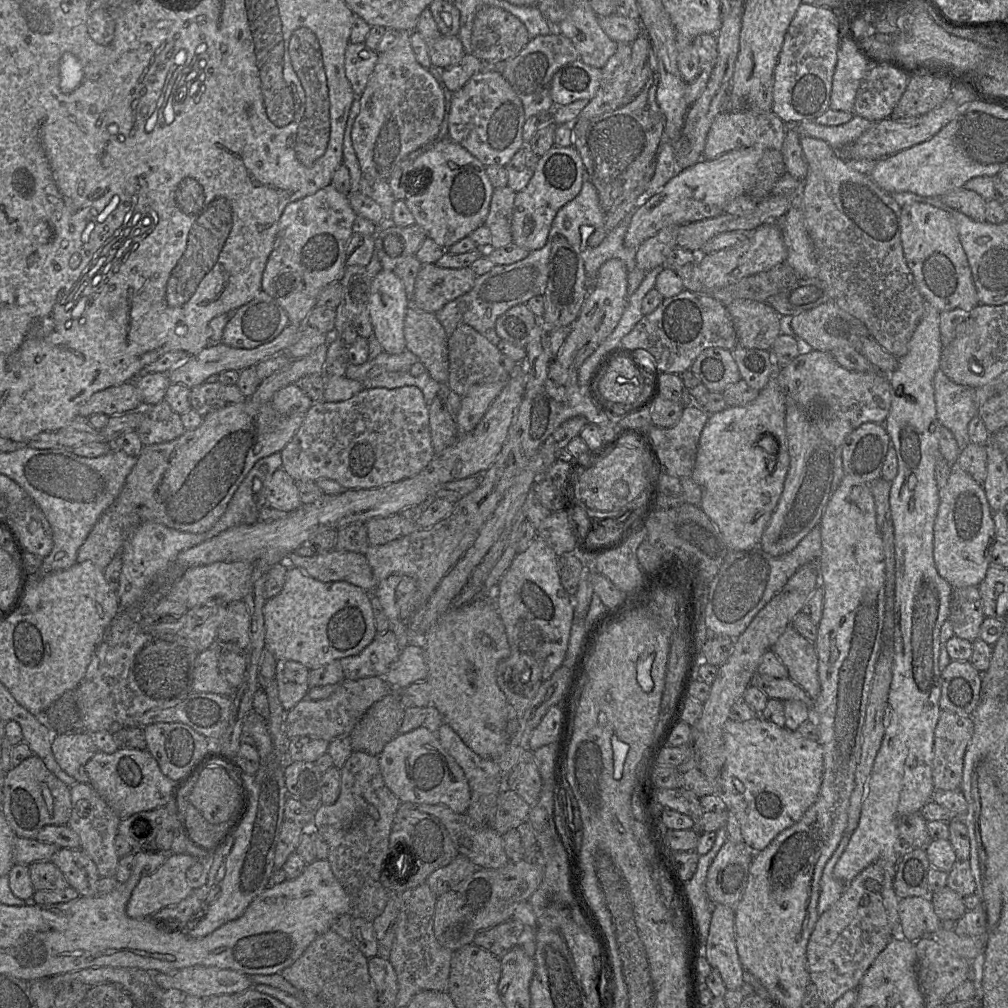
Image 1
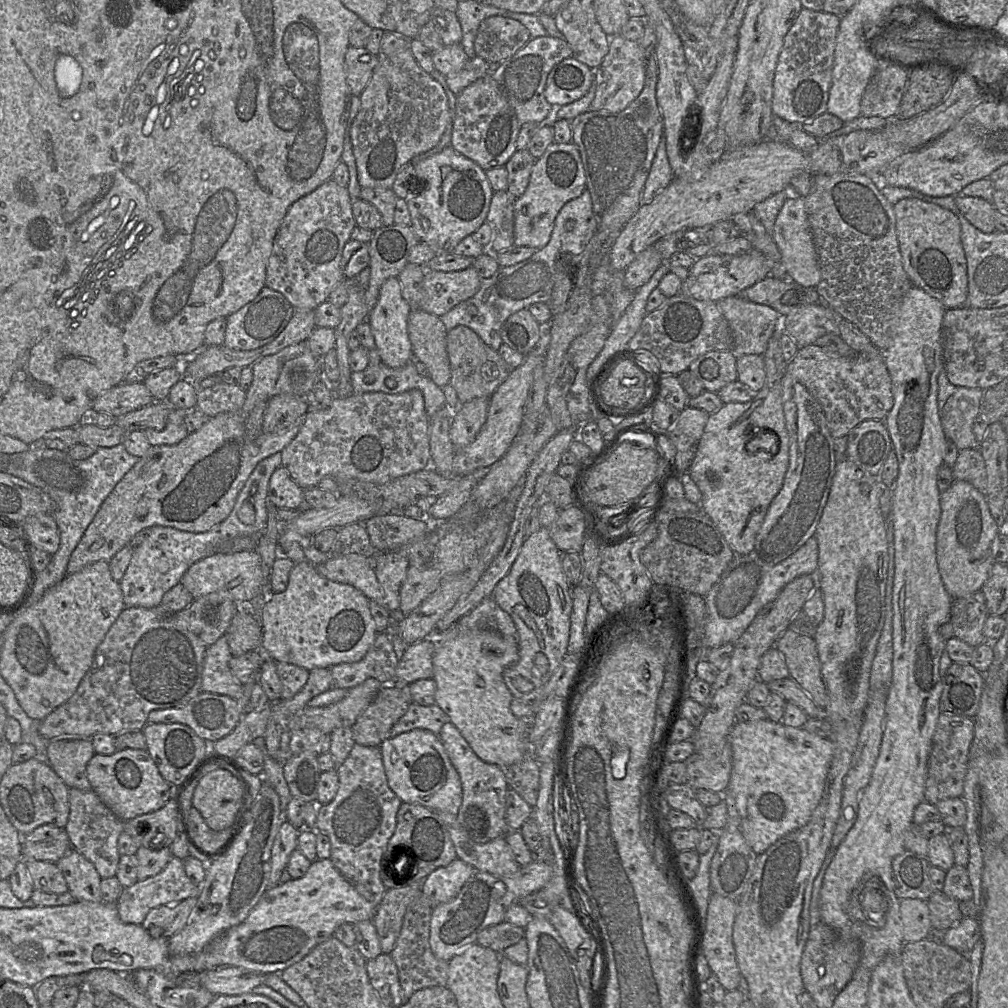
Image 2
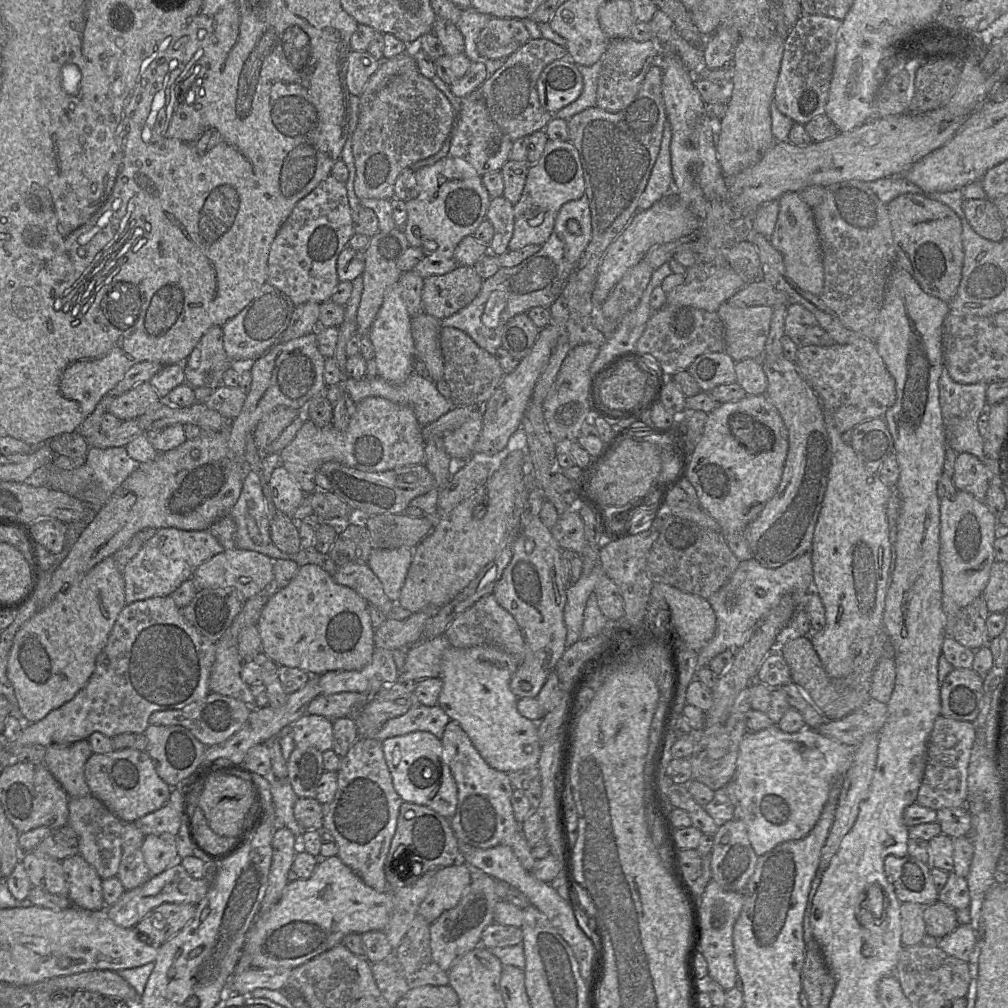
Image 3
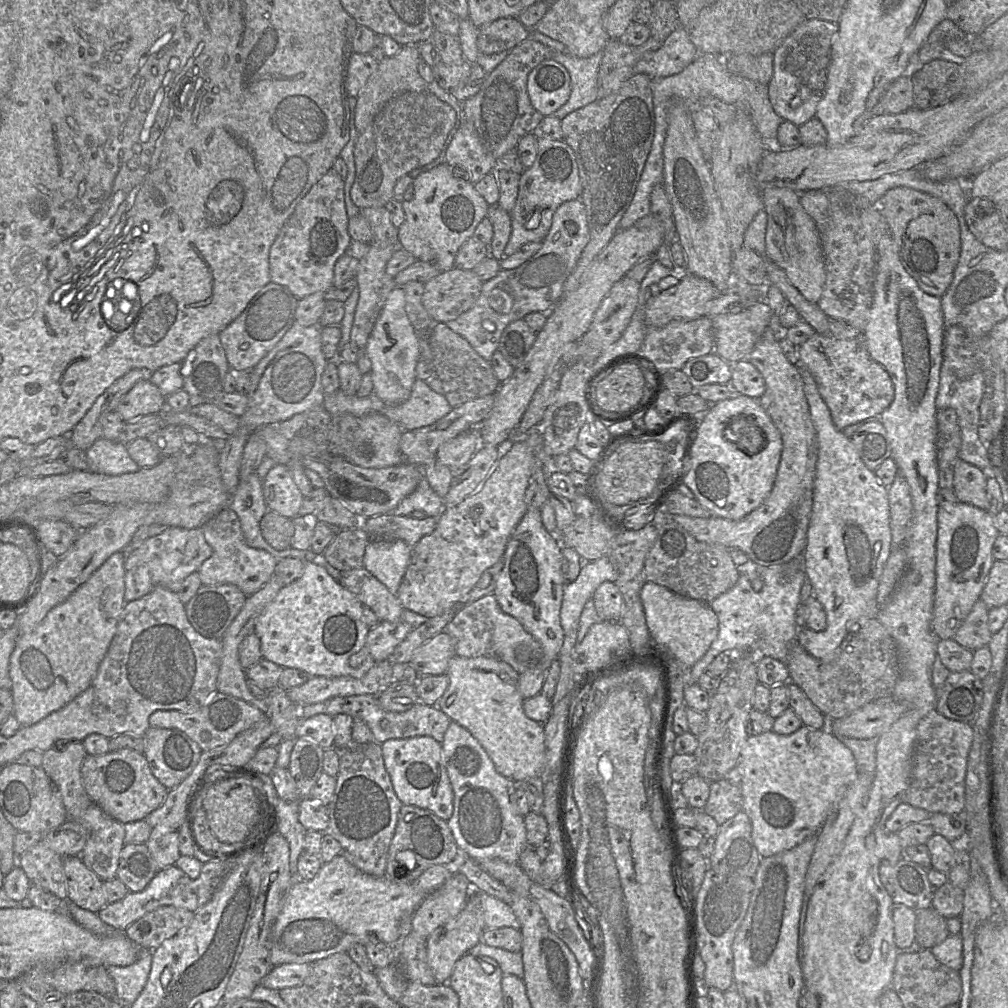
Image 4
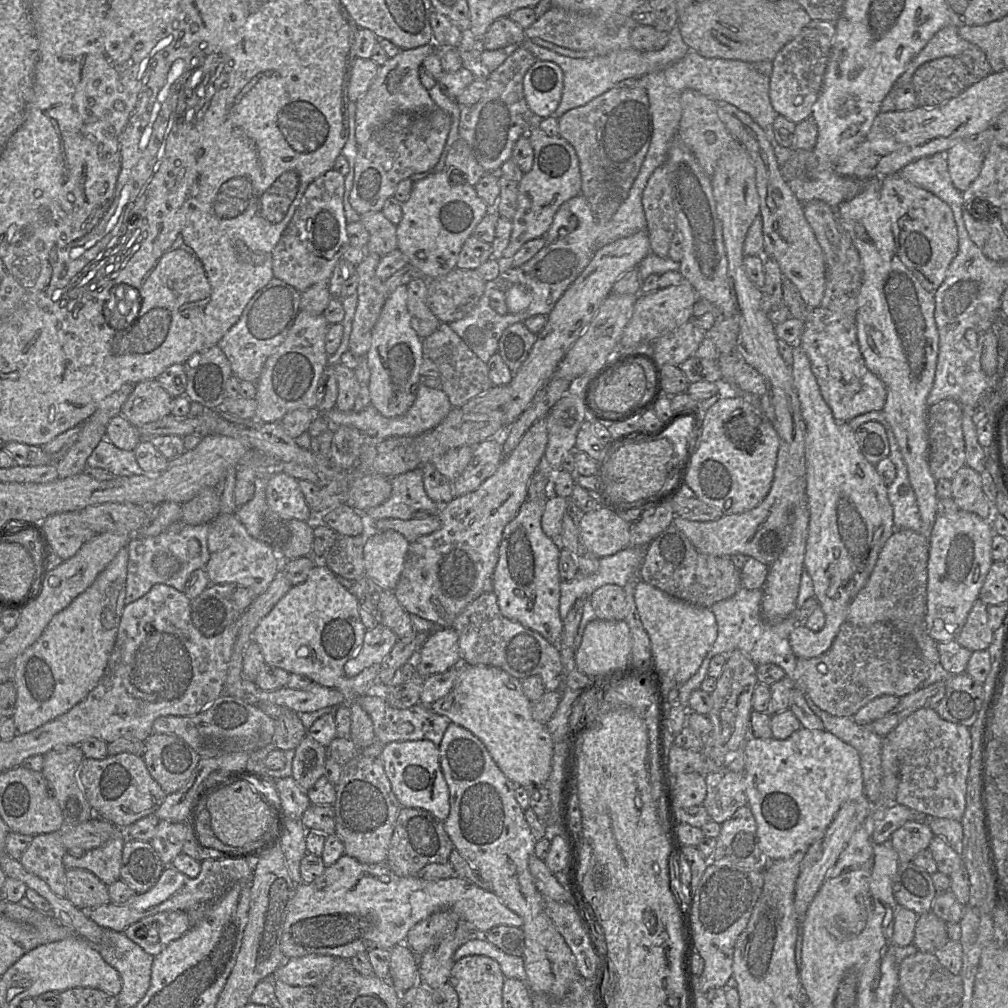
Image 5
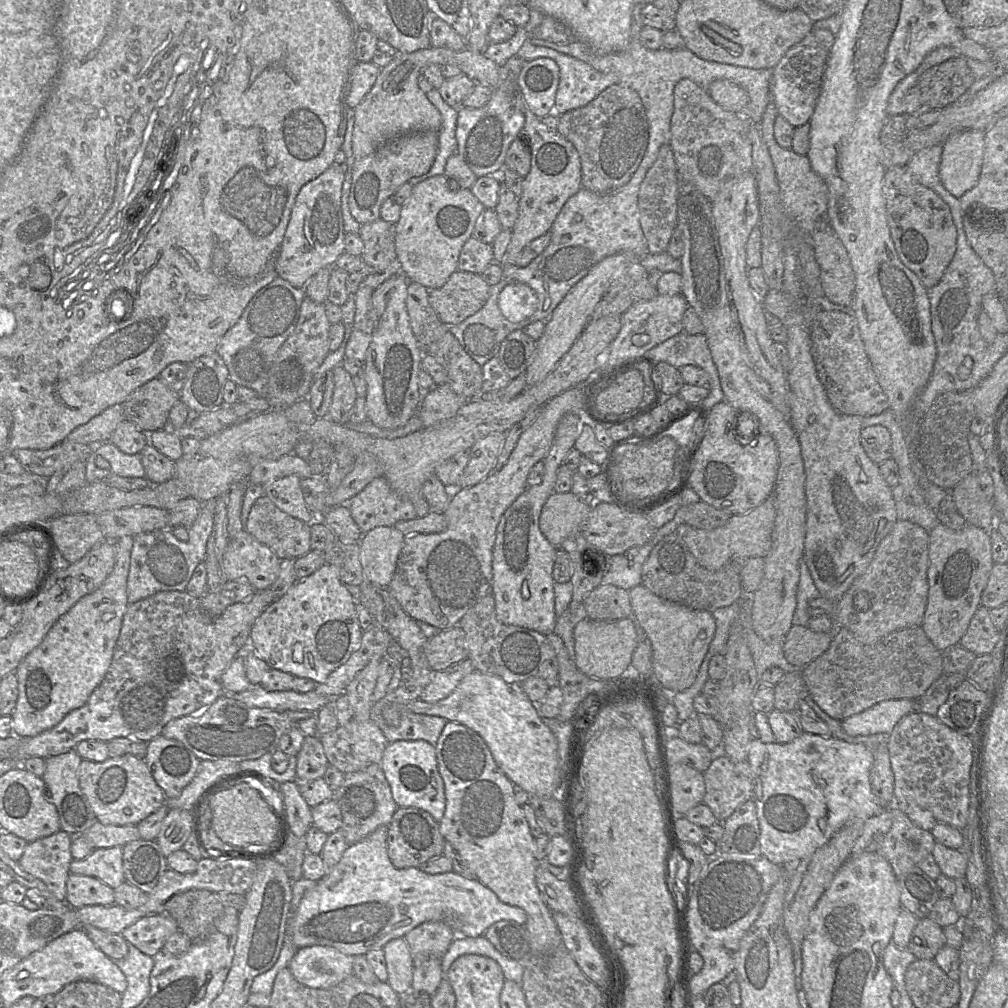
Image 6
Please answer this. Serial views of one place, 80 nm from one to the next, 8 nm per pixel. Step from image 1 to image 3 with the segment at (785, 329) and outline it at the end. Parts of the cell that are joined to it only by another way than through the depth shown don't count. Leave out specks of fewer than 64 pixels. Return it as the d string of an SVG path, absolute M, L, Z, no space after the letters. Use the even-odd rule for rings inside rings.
M723 302L718 310L724 327L724 351L735 362L758 359L764 354L773 308L770 306L736 307Z

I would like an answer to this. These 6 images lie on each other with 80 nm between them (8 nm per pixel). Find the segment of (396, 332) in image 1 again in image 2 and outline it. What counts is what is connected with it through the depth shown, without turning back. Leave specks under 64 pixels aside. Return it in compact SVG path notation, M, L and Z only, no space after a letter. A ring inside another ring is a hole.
M397 277L388 278L380 288L376 305L370 310L367 321L374 337L381 362L391 368L399 368L415 360L407 332L410 307L402 296L402 286Z

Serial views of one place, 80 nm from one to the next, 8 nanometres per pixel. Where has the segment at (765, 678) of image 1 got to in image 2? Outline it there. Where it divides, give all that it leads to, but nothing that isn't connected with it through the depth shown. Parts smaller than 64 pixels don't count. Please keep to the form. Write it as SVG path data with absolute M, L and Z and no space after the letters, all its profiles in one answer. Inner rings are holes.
M792 677L776 679L767 685L771 692L781 695L787 703L795 703L801 707L809 718L826 718L825 708L819 708Z

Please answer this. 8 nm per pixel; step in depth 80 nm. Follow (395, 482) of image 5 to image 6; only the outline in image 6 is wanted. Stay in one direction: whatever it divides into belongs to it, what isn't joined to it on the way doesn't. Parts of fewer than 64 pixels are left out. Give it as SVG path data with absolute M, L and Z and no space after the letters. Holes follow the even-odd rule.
M383 476L371 481L347 506L362 536L374 528L418 517L413 503L394 492Z

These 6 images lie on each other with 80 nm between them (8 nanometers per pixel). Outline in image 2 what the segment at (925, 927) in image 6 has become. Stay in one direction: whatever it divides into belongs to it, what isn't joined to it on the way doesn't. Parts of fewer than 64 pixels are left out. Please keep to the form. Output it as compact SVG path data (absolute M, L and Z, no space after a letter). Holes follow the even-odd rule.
M933 892L927 900L932 928L948 930L963 918L959 902L944 892Z

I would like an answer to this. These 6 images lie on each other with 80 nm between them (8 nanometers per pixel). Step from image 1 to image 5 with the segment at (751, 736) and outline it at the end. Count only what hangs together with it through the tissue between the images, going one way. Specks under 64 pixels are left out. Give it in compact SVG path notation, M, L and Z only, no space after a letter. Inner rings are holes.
M800 727L793 732L787 739L771 738L748 738L744 744L745 752L745 778L746 795L748 804L757 823L758 844L764 858L770 861L786 859L798 851L807 851L807 849L819 838L821 838L840 807L847 801L852 801L860 796L865 796L862 770L860 766L860 757L857 750L846 742L842 741L827 730L807 729Z

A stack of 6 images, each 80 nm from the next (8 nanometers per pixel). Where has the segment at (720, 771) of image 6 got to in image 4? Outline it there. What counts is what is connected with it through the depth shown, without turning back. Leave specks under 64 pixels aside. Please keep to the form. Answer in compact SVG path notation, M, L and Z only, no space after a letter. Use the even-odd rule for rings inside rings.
M726 778L710 782L710 795L703 810L719 825L723 824L743 810L741 787Z

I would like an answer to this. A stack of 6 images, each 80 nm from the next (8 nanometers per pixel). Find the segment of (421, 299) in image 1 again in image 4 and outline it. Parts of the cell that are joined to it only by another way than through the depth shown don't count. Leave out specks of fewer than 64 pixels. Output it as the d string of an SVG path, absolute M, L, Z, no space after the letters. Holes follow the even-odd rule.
M454 266L424 284L423 306L435 323L446 323L474 305L482 284L473 270Z

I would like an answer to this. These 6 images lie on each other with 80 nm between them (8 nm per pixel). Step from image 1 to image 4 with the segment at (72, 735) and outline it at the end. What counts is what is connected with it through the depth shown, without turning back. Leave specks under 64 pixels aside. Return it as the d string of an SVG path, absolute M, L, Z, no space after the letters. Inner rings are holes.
M80 741L63 743L43 752L41 768L61 795L67 820L79 820L93 803L81 778L81 766L87 755Z

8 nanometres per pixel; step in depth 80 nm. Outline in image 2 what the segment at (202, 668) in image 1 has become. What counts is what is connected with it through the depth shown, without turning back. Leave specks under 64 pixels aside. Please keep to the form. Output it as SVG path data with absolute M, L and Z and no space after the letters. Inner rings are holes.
M224 635L207 647L202 671L202 692L227 695L234 699L241 697L243 684L234 677L229 666L232 656Z

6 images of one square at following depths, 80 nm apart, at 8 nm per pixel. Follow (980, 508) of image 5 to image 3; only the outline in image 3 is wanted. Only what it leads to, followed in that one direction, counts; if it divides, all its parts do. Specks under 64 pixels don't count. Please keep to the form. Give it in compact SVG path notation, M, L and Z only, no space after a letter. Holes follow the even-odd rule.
M970 453L958 454L952 482L959 491L965 491L976 499L984 501L989 487L989 473L985 464Z

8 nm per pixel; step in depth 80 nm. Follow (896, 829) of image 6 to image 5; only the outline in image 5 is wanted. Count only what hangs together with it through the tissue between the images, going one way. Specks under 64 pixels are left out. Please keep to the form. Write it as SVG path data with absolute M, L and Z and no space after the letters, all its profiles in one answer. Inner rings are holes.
M910 820L892 833L889 842L898 854L899 863L907 863L920 851L928 849L933 838L927 822Z

